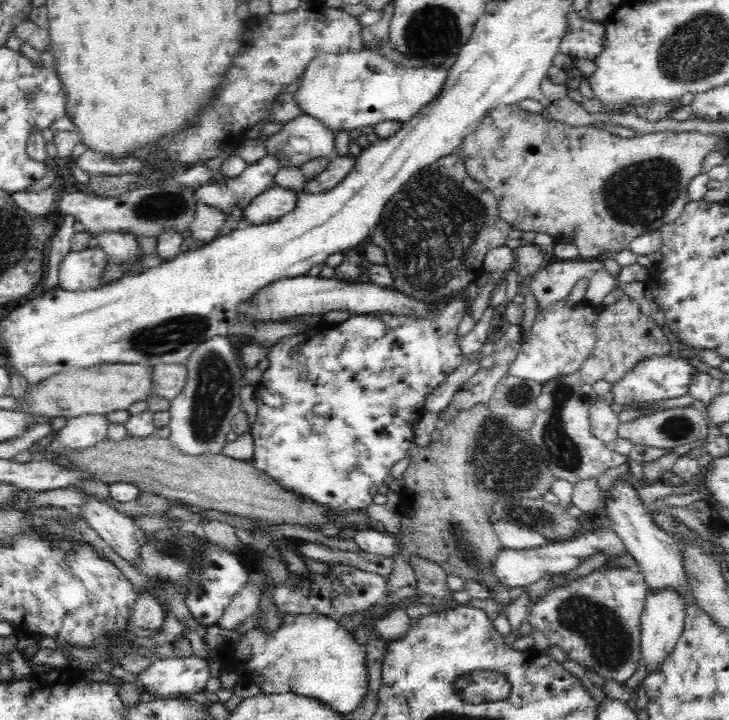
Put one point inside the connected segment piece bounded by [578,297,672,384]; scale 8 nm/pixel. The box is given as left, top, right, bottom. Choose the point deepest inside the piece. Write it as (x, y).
(624, 334)

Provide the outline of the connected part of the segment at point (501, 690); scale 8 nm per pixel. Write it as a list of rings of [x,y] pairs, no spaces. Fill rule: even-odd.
[[[473,670],[454,682],[456,691],[468,703],[487,703],[506,700],[512,694],[512,683],[500,671]]]

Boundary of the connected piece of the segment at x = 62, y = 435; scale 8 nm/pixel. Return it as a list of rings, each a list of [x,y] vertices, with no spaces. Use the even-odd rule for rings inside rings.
[[[81,414],[62,421],[58,434],[50,442],[50,451],[61,451],[62,447],[87,447],[95,445],[100,439],[106,438],[108,432],[108,415]]]

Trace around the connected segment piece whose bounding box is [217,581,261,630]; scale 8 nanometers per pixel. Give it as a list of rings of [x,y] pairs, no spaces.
[[[246,582],[232,597],[232,602],[224,608],[217,626],[226,630],[236,630],[246,618],[257,614],[260,595],[260,586],[257,586],[254,582]]]

